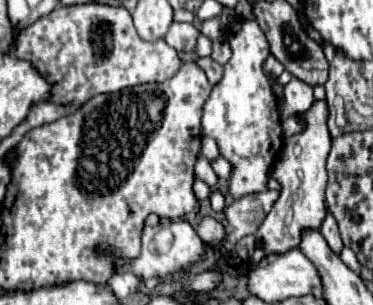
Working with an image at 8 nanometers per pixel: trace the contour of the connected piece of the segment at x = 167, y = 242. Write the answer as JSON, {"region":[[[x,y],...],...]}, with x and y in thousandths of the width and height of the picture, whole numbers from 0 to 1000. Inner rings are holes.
{"region":[[[504,725],[429,731],[418,744],[386,744],[386,764],[381,764],[381,830],[365,849],[349,849],[349,856],[322,849],[322,862],[311,862],[311,895],[354,889],[359,902],[370,902],[381,915],[402,915],[402,908],[445,915],[466,889],[504,882],[515,862],[536,856],[542,836],[547,836],[547,797],[520,764],[520,751],[515,751],[515,738]]]}

